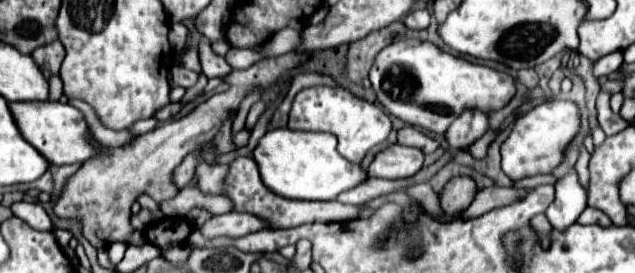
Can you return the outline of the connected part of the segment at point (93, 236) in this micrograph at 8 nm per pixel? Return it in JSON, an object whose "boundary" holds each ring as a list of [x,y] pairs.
{"boundary":[[[285,53],[279,57],[263,59],[245,71],[233,71],[227,75],[227,83],[231,83],[231,87],[199,103],[189,115],[181,117],[179,121],[155,127],[145,135],[139,135],[139,139],[135,139],[135,143],[129,143],[127,147],[111,149],[111,155],[107,155],[107,159],[91,159],[91,163],[83,163],[77,173],[67,177],[61,195],[53,207],[55,215],[59,219],[79,221],[85,239],[95,247],[107,247],[115,241],[127,243],[133,233],[129,225],[131,205],[139,199],[139,195],[147,193],[157,203],[173,199],[179,193],[177,185],[173,183],[173,171],[181,165],[183,157],[215,137],[221,121],[229,117],[231,111],[239,109],[241,99],[253,85],[261,85],[265,89],[267,85],[275,83],[281,73],[297,67],[303,59],[305,55]]]}

